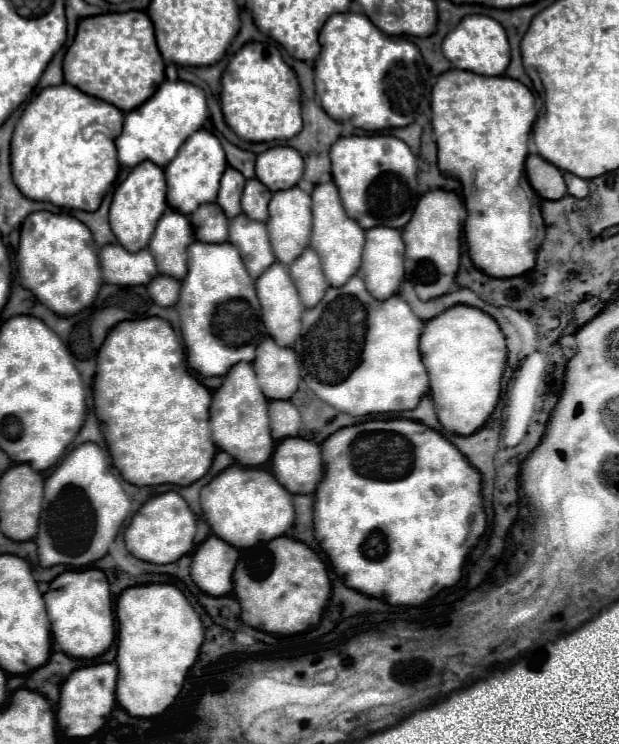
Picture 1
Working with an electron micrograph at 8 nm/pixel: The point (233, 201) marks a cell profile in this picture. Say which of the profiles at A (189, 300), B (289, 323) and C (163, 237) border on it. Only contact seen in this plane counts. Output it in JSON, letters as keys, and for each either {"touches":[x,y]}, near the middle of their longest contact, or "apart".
{"A":"apart","B":"apart","C":"apart"}

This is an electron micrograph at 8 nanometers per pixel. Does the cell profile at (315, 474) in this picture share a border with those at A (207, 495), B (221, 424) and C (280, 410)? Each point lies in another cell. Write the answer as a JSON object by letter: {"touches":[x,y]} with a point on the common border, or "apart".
{"A":{"touches":[279,482]},"B":{"touches":[272,454]},"C":{"touches":[287,437]}}

